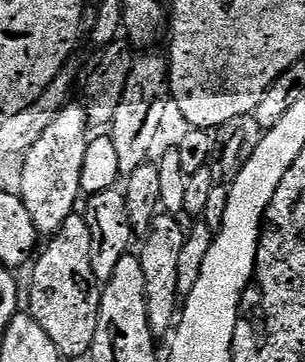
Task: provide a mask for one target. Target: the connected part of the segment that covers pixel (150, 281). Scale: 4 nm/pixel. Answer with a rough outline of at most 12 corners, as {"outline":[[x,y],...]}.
{"outline":[[159,214],[137,252],[151,334],[181,308],[177,273],[188,233]]}

